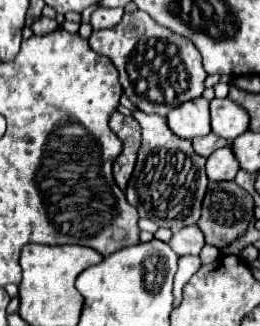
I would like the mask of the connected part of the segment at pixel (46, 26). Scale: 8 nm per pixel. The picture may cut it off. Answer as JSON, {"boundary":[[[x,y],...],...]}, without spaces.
{"boundary":[[[41,16],[39,20],[35,20],[35,22],[33,22],[31,30],[33,30],[33,34],[35,34],[35,36],[43,36],[43,34],[49,34],[49,32],[53,32],[57,26],[59,26],[59,24],[57,24],[55,20]]]}

